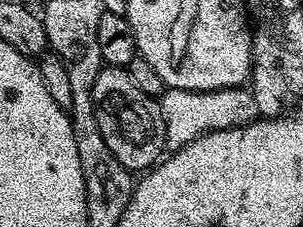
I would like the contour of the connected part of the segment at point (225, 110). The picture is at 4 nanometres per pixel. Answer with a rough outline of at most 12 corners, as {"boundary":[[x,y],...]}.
{"boundary":[[245,86],[161,95],[166,147],[259,118]]}

